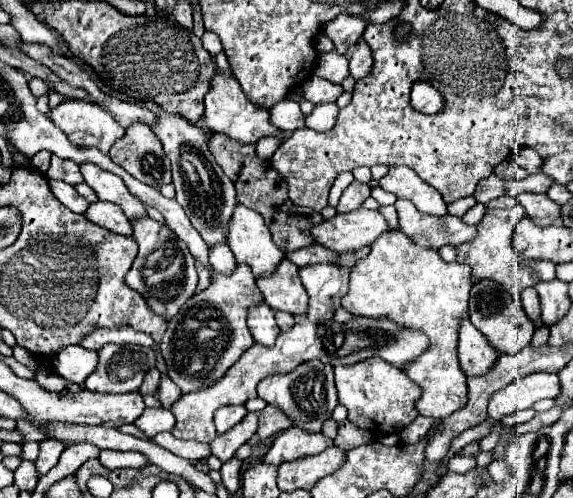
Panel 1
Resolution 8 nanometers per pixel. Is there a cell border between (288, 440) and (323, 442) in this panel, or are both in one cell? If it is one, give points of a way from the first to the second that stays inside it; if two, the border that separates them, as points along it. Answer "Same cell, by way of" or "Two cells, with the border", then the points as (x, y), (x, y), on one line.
Same cell, by way of (306, 447)

